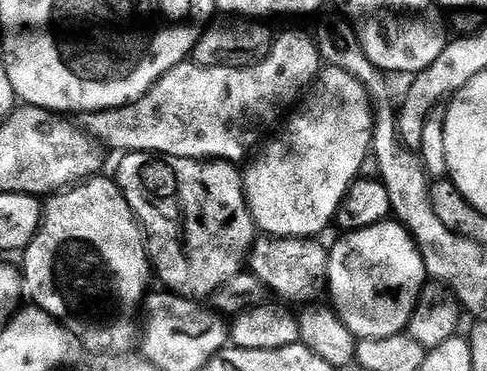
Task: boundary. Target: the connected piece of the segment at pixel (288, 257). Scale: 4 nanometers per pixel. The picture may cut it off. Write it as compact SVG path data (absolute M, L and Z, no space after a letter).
M258 237L247 259L248 269L270 295L278 294L289 302L312 303L329 277L329 250L319 243L307 238Z

